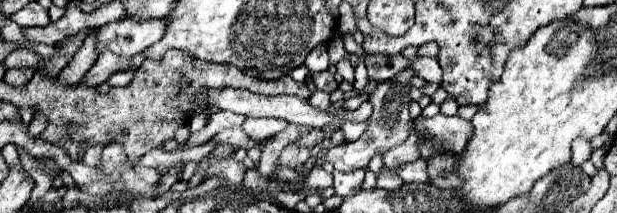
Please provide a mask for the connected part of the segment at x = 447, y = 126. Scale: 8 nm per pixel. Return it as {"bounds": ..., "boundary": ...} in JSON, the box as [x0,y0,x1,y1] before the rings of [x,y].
{"bounds":[416,114,472,154],"boundary":[[[438,114],[434,118],[416,118],[416,126],[422,134],[428,134],[434,138],[434,142],[440,146],[440,150],[452,150],[460,154],[472,136],[472,122],[464,120],[460,116],[444,116]]]}

